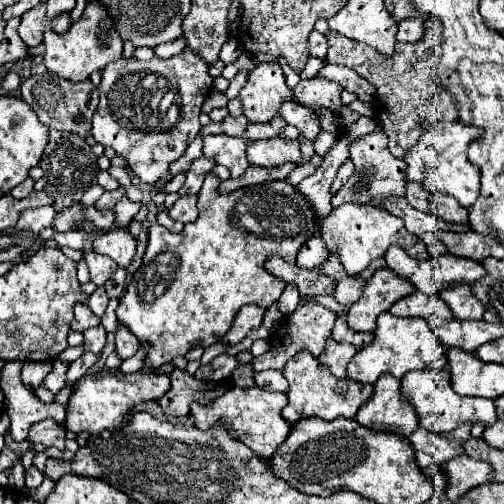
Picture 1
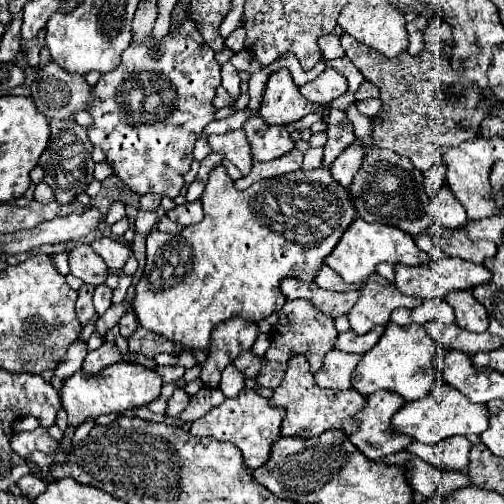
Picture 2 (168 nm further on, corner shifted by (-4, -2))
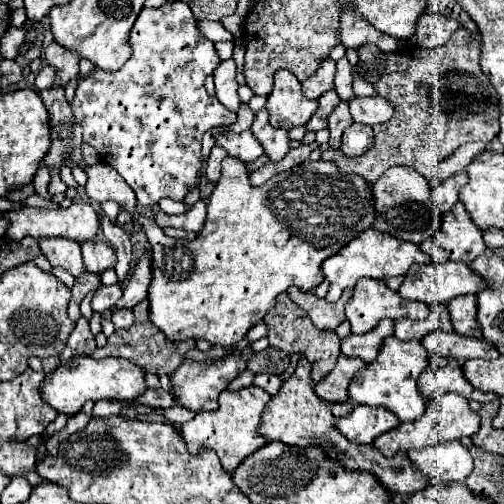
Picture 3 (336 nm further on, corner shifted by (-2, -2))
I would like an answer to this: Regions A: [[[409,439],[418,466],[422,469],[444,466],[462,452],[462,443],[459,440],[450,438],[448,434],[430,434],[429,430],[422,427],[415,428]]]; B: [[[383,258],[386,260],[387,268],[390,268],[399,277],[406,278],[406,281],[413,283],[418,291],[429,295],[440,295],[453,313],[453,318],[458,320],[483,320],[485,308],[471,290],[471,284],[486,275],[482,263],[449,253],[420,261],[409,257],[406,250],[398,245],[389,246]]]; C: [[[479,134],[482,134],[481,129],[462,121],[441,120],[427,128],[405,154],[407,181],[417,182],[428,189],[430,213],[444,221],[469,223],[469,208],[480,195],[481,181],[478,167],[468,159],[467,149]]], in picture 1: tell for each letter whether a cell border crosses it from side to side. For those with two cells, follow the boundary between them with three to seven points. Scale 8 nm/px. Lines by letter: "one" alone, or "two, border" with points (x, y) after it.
A: one
B: two, border (470, 285), (464, 282), (452, 284), (438, 294)
C: two, border (431, 195), (435, 192), (446, 193), (455, 197), (468, 209)

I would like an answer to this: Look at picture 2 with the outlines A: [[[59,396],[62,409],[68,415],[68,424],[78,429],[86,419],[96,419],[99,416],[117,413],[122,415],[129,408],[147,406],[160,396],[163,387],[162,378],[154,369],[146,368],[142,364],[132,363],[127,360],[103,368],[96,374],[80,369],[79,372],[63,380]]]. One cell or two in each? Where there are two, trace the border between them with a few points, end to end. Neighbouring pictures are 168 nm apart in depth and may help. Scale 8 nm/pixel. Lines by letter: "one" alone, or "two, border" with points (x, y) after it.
A: one

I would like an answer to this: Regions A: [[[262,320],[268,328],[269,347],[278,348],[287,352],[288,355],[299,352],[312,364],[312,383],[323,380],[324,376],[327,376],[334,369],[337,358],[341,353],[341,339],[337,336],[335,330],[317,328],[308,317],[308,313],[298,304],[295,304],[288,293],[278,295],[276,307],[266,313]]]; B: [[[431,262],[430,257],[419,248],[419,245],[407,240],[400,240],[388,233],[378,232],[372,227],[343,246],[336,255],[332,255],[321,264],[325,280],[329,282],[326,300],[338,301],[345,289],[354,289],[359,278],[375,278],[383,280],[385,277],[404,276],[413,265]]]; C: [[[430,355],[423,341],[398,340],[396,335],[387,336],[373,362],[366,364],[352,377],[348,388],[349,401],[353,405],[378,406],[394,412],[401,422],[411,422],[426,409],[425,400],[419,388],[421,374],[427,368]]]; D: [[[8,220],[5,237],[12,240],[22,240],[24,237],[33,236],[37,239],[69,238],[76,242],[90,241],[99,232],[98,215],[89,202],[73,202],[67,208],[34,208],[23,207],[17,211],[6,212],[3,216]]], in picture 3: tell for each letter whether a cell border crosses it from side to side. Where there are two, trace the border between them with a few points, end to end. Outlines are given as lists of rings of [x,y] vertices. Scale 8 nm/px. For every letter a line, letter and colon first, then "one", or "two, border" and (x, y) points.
A: one
B: one
C: one
D: one

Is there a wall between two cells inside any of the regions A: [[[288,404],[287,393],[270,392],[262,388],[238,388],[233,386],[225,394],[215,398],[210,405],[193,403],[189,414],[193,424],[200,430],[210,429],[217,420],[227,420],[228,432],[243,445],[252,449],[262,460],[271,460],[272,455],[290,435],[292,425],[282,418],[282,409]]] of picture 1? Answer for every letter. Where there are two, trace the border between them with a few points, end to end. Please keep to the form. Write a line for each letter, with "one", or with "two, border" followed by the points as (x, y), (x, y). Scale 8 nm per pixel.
A: one

